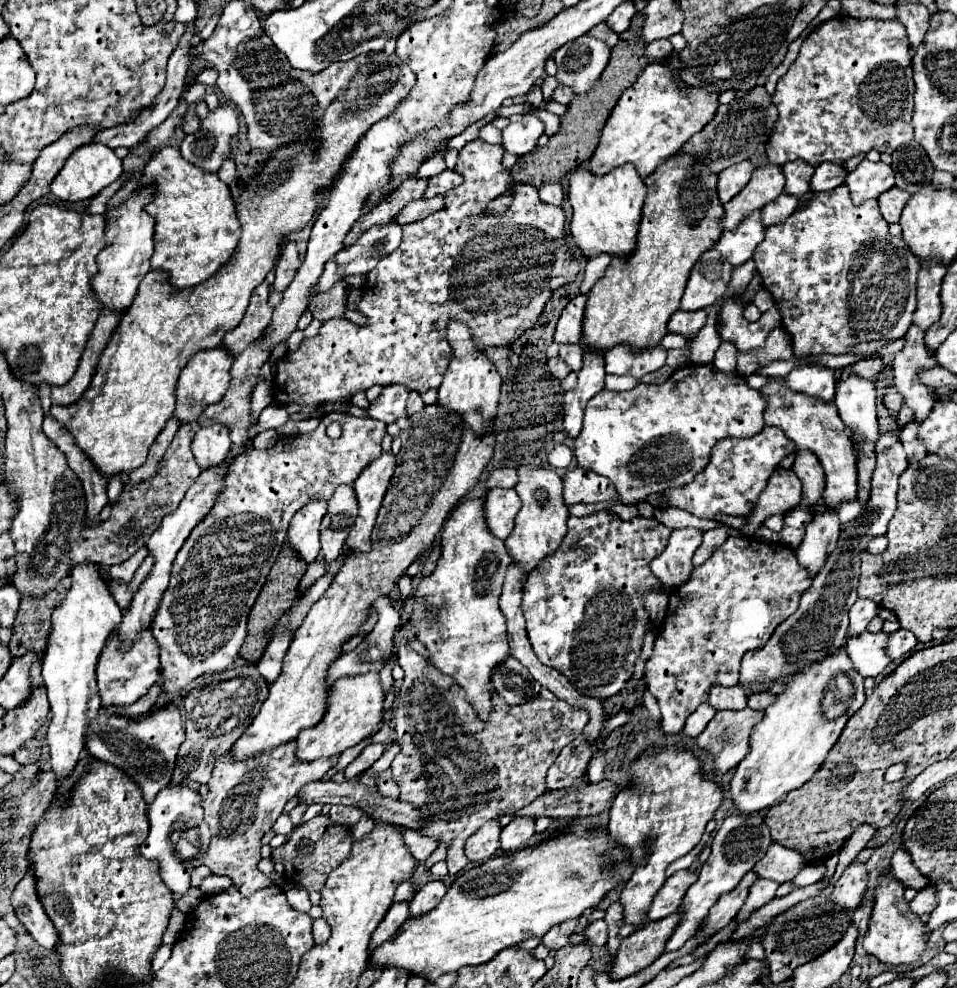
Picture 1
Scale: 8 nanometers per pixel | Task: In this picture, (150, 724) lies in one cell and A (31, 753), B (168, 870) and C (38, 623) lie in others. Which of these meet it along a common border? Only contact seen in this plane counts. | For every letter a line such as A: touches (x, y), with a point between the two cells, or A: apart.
A: apart
B: touches (157, 794)
C: apart

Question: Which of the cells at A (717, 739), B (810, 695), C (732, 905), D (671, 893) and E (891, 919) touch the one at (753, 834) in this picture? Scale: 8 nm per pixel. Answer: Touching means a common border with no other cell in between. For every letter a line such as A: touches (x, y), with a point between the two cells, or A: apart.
A: apart
B: touches (748, 814)
C: touches (722, 896)
D: touches (686, 891)
E: apart

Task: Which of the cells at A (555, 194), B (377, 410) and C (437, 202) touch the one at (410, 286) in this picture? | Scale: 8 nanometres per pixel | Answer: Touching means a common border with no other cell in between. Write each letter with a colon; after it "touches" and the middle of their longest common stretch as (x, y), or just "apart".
A: touches (545, 202)
B: touches (397, 384)
C: touches (430, 213)

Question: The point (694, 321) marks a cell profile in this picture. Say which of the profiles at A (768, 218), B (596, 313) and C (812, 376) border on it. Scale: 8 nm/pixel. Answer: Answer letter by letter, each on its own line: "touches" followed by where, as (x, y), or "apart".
A: apart
B: touches (669, 320)
C: apart

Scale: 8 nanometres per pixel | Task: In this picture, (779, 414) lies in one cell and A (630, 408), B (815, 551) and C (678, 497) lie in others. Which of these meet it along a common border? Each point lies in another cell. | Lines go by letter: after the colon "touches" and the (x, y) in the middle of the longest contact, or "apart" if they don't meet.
A: touches (766, 405)
B: touches (829, 508)
C: touches (783, 433)

